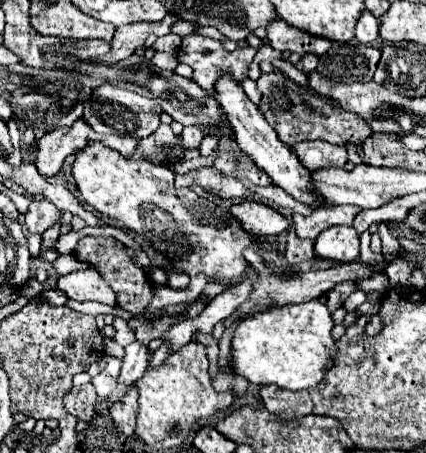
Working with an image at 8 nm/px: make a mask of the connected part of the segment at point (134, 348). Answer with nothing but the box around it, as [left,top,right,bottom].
[108,341,152,405]

